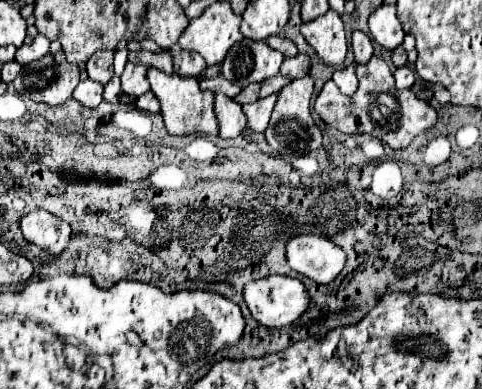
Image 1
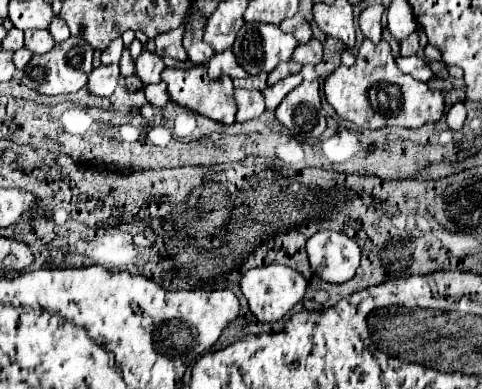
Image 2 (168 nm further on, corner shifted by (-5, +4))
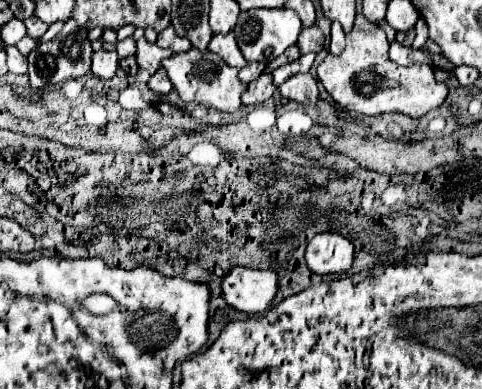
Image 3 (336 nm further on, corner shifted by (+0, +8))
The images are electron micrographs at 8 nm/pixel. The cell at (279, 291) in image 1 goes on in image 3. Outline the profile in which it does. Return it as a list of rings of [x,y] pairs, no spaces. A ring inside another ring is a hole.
[[[233,266],[223,278],[225,302],[245,314],[265,312],[277,292],[277,274],[271,270],[253,270]]]

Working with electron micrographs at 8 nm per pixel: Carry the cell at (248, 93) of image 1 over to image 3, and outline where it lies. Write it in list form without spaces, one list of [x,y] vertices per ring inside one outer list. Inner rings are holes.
[[[249,62],[249,64],[239,72],[239,80],[241,80],[243,84],[249,84],[251,80],[255,80],[255,78],[259,78],[259,76],[263,74],[265,66],[267,66],[267,62],[255,62],[255,64]]]

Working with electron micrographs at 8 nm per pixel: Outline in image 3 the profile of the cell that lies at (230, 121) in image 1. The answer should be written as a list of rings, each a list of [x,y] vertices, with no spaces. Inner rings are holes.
[[[265,72],[247,86],[247,90],[243,92],[243,104],[253,106],[253,104],[267,102],[273,94],[275,94],[275,84],[271,80],[271,74]]]

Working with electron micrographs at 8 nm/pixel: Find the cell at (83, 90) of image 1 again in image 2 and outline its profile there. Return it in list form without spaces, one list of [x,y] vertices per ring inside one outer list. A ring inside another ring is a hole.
[[[118,64],[98,66],[88,76],[88,90],[94,96],[106,98],[106,96],[110,96],[114,92],[116,80],[118,80]]]

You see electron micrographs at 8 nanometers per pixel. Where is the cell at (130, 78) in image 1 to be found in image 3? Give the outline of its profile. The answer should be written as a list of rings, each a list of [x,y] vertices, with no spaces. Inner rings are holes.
[[[145,38],[137,40],[137,64],[151,74],[155,74],[161,66],[163,58],[169,58],[173,52],[169,48],[159,48],[157,44],[149,44]]]

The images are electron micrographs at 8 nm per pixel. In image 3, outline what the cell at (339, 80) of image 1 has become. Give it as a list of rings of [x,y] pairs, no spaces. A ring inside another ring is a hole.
[[[333,22],[331,26],[331,54],[341,54],[345,48],[345,32],[339,22]]]

